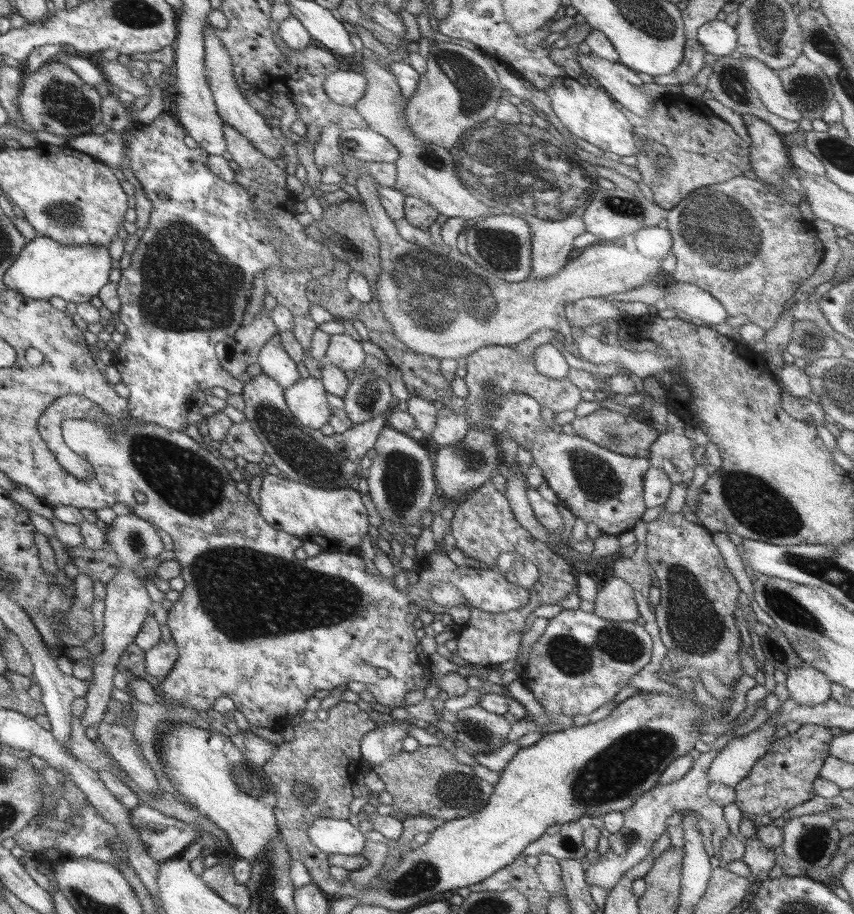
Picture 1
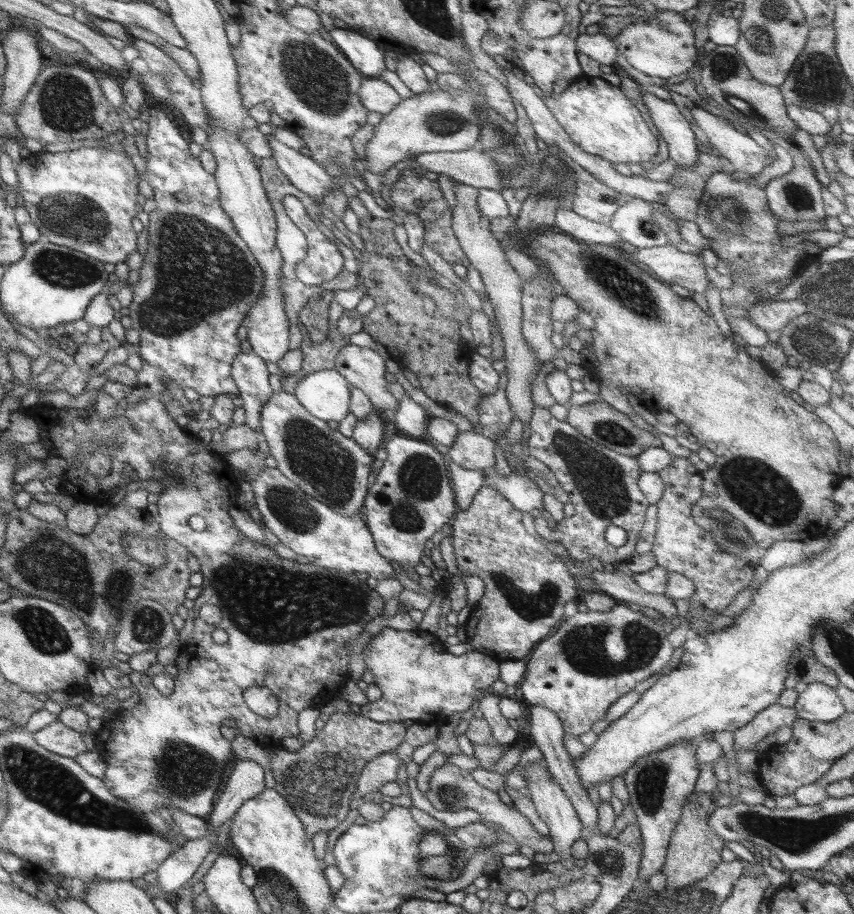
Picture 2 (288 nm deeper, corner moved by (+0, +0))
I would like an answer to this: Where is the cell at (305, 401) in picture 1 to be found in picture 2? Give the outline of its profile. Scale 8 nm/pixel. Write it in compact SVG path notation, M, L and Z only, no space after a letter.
M319 370L299 378L293 396L321 422L339 422L349 414L349 382L335 370Z

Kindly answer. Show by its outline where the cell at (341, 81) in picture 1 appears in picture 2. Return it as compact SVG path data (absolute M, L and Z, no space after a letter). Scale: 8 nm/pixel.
M361 78L361 84L357 88L357 100L367 112L385 116L399 104L401 98L393 92L393 88L389 84L385 84L385 80Z

